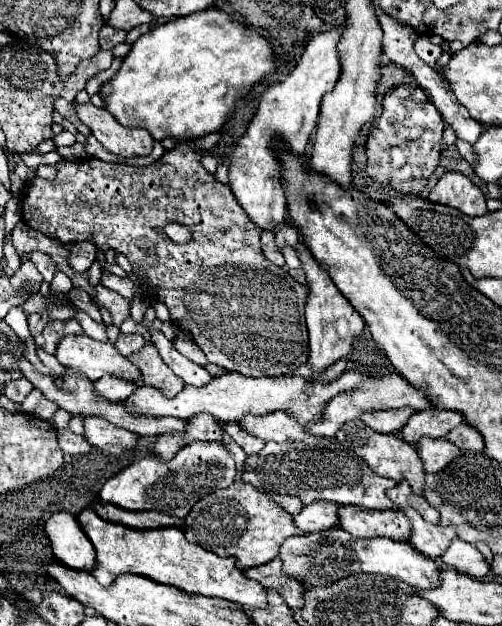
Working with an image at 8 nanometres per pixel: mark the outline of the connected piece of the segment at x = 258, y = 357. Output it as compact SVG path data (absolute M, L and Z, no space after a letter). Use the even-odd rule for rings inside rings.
M179 141L173 151L167 151L149 167L105 163L99 159L75 163L61 159L55 163L55 179L29 179L21 197L23 219L31 229L57 237L65 243L77 243L91 237L99 249L115 249L129 259L133 269L145 269L149 277L147 291L167 305L171 321L191 333L207 361L221 365L227 371L237 371L251 377L287 375L295 367L307 363L307 287L297 283L285 269L271 265L271 261L263 257L259 243L261 229L243 213L243 207L239 201L235 201L229 185L219 183L205 171L201 157L203 155L195 151L191 143ZM163 215L165 221L189 223L193 241L187 245L175 245L163 233Z

